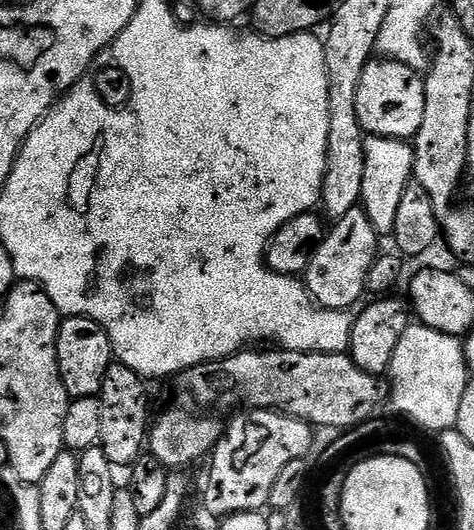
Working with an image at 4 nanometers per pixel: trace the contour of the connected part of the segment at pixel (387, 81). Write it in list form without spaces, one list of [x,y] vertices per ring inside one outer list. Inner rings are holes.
[[[374,59],[363,71],[363,79],[359,83],[359,95],[355,99],[355,111],[359,111],[359,123],[366,134],[375,137],[400,137],[412,139],[417,136],[419,127],[423,127],[423,107],[425,106],[425,83],[422,74],[416,73],[398,61]]]

